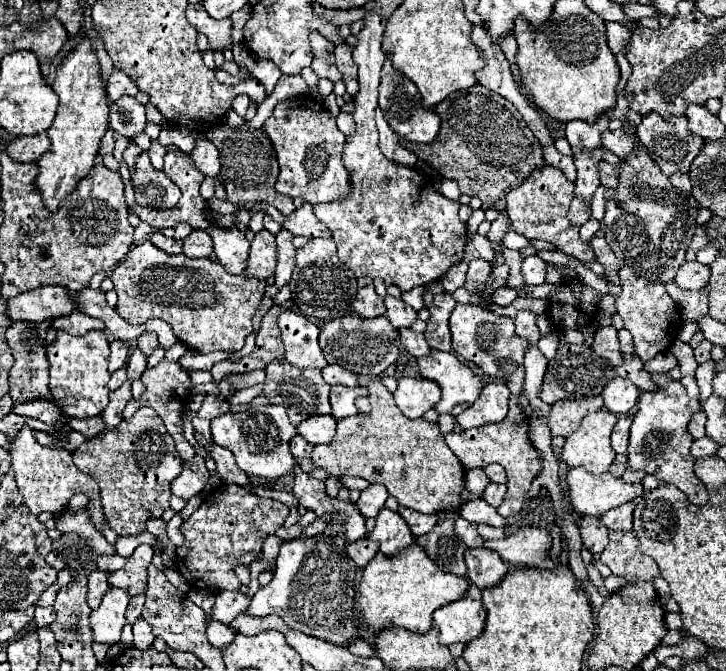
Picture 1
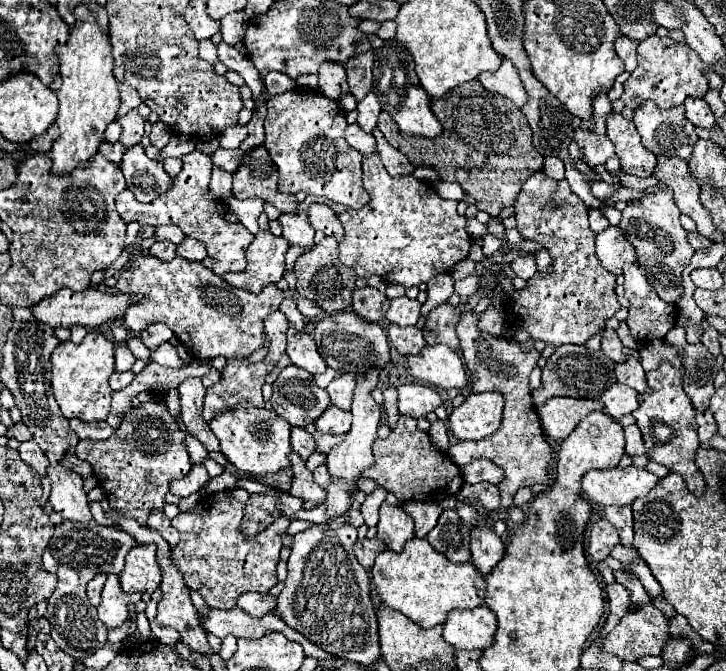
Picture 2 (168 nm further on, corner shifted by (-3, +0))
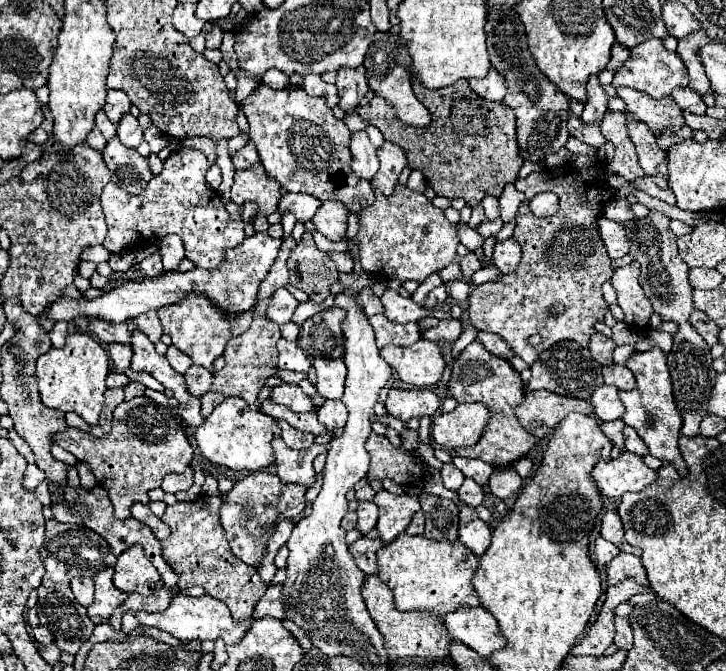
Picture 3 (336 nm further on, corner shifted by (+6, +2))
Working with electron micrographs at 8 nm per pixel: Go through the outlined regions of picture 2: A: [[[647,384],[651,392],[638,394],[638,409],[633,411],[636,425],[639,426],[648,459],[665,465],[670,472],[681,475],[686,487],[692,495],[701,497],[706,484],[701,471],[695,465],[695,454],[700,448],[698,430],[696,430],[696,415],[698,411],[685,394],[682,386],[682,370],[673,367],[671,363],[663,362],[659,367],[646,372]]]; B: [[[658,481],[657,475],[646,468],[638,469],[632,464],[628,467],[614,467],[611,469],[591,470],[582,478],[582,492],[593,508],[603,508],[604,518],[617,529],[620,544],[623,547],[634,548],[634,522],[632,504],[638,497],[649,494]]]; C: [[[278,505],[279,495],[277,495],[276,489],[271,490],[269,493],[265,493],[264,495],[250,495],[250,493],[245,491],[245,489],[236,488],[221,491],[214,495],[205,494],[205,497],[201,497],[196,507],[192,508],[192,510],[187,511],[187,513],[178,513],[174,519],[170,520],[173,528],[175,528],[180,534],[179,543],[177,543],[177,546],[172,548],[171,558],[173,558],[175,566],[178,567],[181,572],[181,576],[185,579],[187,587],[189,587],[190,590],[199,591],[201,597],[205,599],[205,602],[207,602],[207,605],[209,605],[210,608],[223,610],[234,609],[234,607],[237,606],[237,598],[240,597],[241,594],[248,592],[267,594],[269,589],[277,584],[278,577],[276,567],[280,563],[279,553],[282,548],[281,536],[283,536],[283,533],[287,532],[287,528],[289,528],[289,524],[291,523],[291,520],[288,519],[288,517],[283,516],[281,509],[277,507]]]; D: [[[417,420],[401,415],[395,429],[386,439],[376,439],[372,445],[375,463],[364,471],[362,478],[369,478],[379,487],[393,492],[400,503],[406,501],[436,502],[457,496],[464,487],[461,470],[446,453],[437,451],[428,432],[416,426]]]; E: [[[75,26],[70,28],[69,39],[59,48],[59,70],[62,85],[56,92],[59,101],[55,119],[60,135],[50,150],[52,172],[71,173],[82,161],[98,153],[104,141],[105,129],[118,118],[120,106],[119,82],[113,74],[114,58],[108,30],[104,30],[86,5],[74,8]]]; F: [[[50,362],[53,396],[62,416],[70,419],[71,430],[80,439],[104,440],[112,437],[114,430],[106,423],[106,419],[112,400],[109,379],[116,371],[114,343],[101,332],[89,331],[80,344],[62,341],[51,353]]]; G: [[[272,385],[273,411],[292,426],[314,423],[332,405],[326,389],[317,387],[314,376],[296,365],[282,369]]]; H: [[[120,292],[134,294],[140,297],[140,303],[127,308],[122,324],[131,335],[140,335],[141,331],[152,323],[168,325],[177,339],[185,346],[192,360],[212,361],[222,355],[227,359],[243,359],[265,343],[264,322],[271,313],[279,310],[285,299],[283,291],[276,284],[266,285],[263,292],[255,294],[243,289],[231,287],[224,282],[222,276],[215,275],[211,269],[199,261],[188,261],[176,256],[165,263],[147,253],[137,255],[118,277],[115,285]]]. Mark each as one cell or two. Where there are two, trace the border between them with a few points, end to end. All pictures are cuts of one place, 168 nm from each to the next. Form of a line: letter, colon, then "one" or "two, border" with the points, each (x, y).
A: one
B: two, border (631, 506), (607, 505), (603, 508)
C: two, border (250, 495), (244, 503), (239, 525), (239, 530), (244, 536), (256, 535), (282, 516)
D: one
E: one
F: two, border (70, 419), (76, 417), (88, 421), (105, 421)
G: one
H: one

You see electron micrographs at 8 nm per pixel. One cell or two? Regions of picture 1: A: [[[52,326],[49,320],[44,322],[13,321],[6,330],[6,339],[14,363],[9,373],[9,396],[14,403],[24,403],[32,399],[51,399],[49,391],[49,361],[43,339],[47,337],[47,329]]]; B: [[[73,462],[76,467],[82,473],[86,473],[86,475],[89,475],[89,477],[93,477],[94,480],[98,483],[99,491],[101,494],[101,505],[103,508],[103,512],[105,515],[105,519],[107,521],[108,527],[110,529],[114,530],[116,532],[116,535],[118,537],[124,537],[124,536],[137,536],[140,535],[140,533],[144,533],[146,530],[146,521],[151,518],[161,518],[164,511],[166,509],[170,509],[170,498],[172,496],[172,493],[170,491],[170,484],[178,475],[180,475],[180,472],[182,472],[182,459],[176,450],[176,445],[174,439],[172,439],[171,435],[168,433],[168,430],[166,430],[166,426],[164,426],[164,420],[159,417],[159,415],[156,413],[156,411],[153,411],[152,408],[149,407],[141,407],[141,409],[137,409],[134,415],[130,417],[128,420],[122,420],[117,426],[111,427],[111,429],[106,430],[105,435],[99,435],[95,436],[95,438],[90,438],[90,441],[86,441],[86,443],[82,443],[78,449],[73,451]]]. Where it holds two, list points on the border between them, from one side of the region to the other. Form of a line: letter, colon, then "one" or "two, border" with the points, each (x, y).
A: one
B: one

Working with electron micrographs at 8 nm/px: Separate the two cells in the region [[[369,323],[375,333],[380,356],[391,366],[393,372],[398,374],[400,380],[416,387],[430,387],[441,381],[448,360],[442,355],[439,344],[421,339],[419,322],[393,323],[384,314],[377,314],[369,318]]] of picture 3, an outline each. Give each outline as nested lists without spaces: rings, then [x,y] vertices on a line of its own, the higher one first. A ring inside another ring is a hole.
[[[377,314],[369,318],[369,323],[375,333],[376,345],[379,349],[383,349],[388,344],[409,347],[421,338],[419,322],[393,323],[384,314]]]
[[[420,338],[409,347],[388,344],[379,350],[400,380],[416,387],[430,387],[441,381],[448,362],[440,349],[434,341]]]

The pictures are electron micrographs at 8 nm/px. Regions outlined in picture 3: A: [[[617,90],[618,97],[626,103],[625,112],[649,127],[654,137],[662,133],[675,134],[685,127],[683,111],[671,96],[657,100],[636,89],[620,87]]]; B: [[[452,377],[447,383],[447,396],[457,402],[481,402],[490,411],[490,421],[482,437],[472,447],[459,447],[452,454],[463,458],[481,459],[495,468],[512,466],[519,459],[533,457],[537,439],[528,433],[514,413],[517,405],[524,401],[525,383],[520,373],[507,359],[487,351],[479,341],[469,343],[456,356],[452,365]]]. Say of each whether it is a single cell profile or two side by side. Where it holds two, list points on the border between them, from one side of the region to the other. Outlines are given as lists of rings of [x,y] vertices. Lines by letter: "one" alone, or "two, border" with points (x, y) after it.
A: one
B: one

